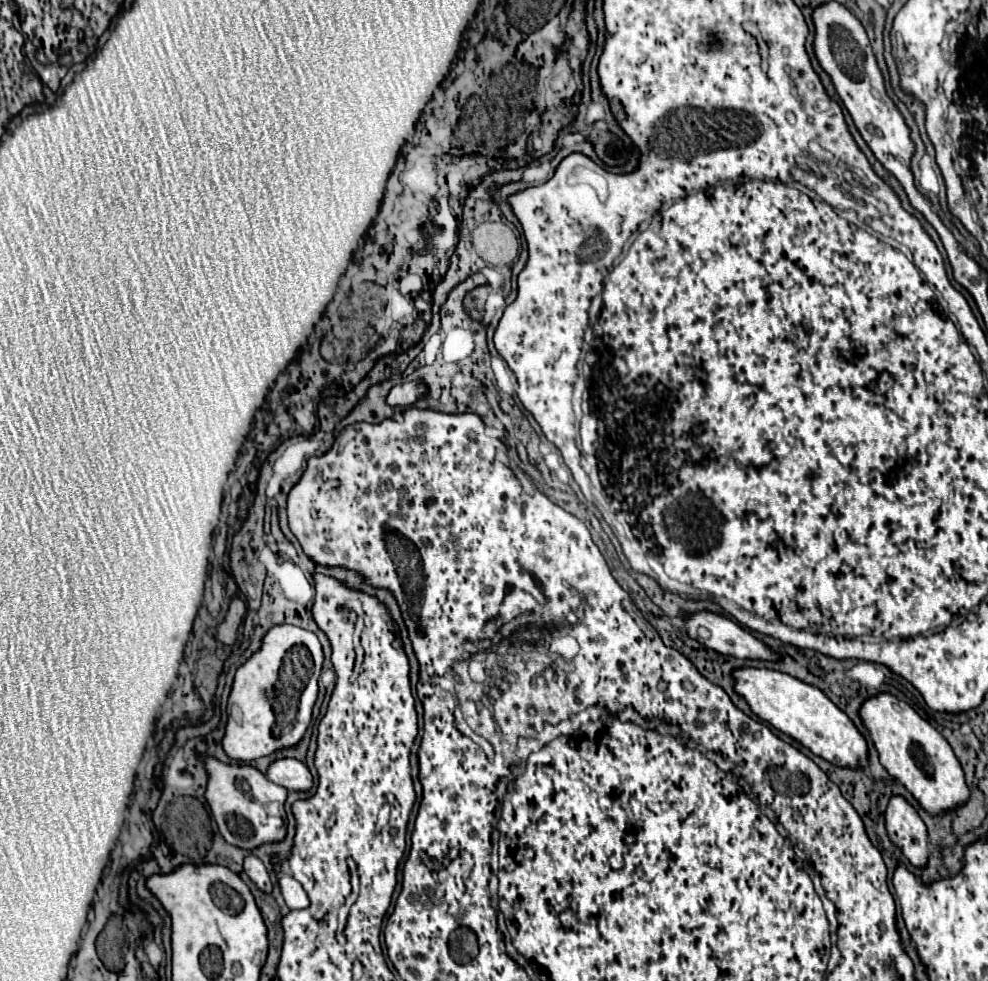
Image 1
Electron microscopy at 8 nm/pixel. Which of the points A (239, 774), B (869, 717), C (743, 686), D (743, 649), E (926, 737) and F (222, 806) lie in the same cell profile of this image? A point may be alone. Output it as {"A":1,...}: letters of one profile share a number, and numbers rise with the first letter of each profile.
{"A":1,"B":2,"C":3,"D":4,"E":2,"F":1}

